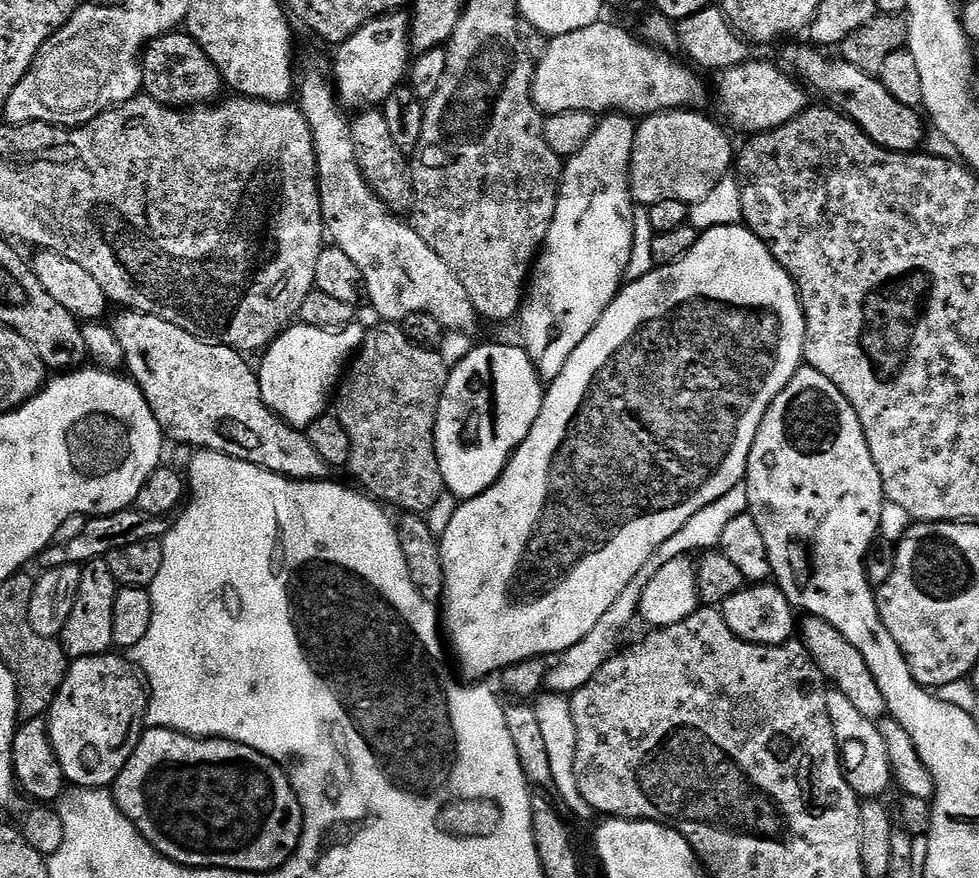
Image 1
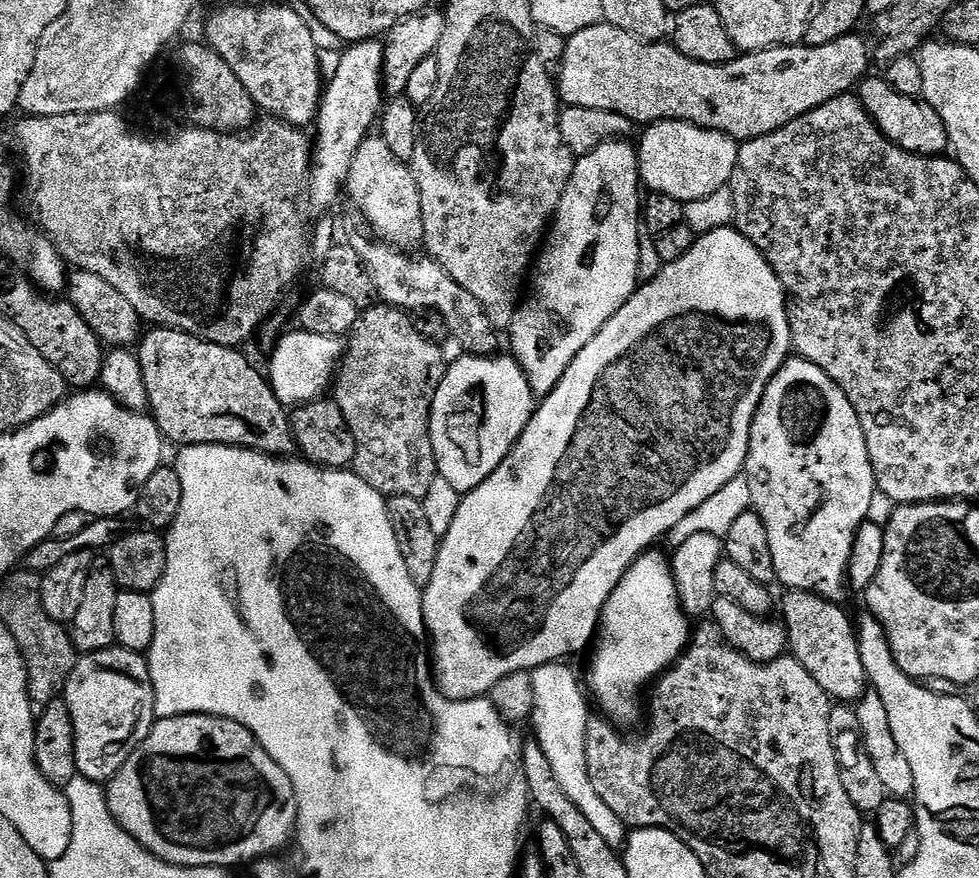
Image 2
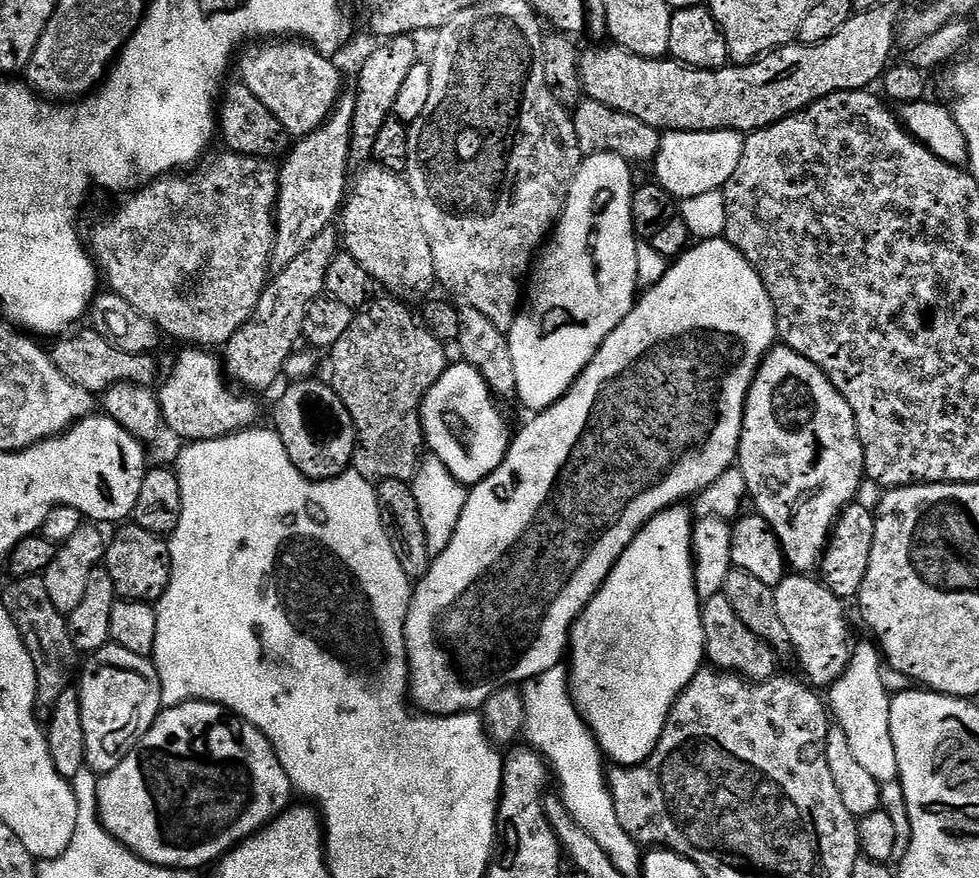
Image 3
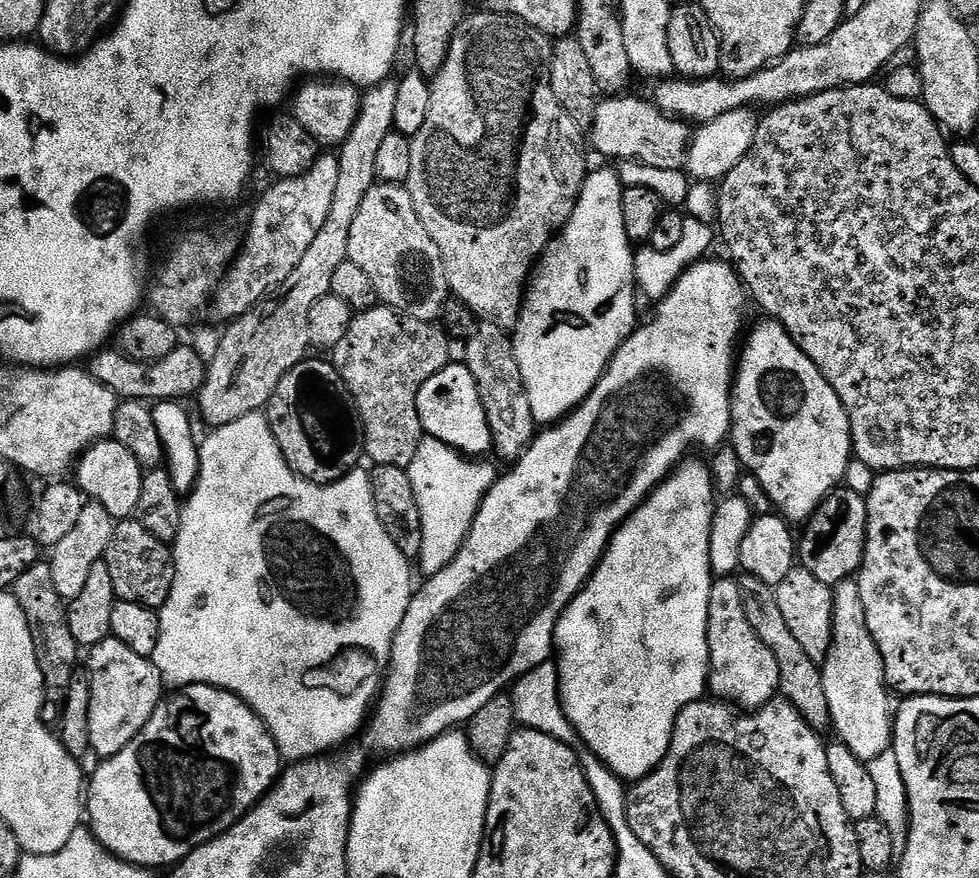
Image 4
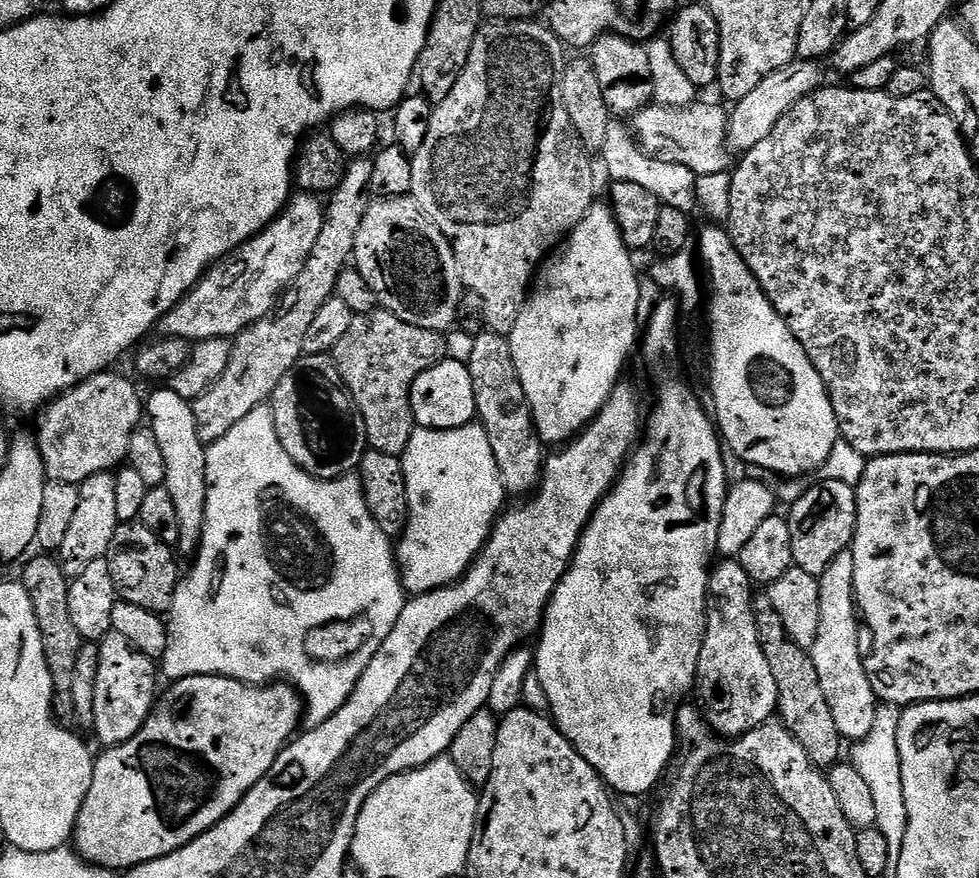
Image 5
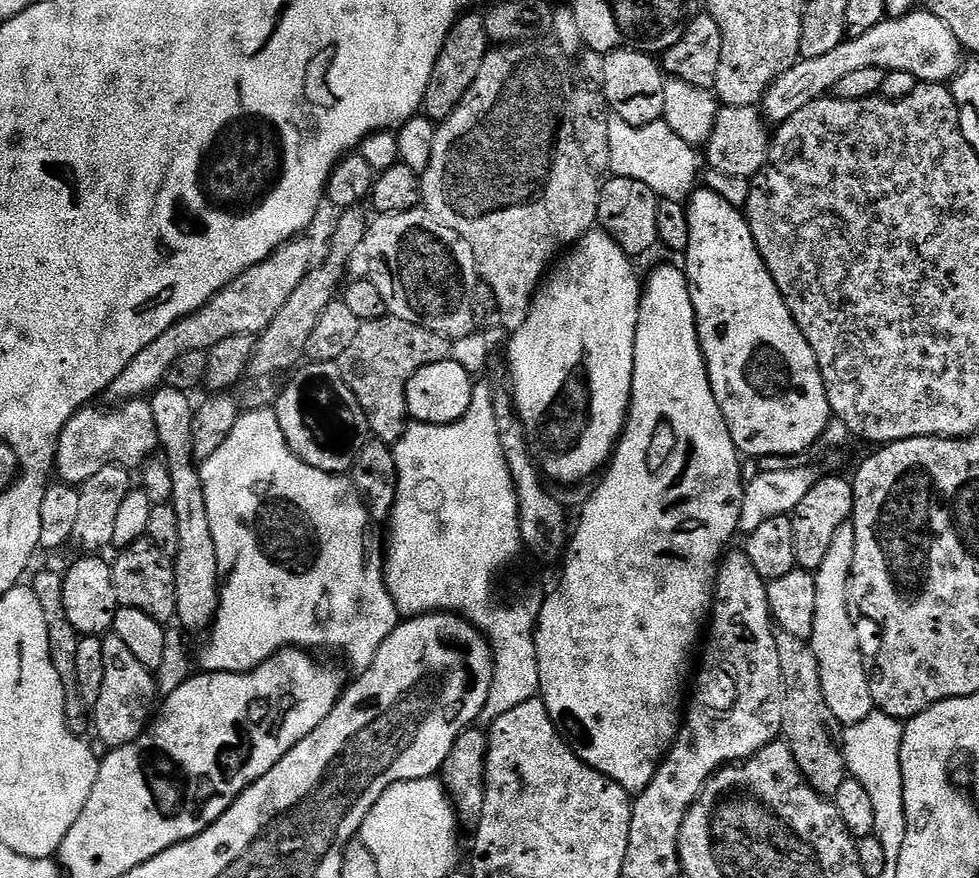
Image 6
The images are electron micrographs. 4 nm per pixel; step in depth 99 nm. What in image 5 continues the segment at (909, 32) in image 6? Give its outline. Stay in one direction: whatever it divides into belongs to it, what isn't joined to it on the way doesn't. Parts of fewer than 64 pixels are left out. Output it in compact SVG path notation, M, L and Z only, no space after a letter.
M797 58L792 63L774 70L774 74L762 78L762 82L758 82L758 87L750 90L746 98L735 101L733 108L736 109L731 109L728 118L729 149L743 154L749 152L754 146L758 146L758 142L762 142L762 138L766 138L766 134L770 134L770 130L778 126L786 110L793 108L798 101L806 98L825 83L824 72L820 67L817 61Z

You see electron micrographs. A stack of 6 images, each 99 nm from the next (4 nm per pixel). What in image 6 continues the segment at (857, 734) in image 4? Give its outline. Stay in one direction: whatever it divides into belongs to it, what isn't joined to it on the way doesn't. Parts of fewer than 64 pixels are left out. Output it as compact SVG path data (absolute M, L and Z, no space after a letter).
M849 522L842 526L842 530L838 530L838 534L834 534L834 542L830 542L830 550L826 558L822 558L822 566L818 566L814 573L818 586L818 599L814 610L814 630L810 641L814 654L818 658L818 670L822 674L822 694L826 694L826 702L830 705L830 710L834 710L834 718L838 718L842 726L862 722L862 718L866 718L874 710L868 685L870 672L866 664L864 668L864 656L860 653L860 640L856 637L856 624L852 621L850 585L853 566L854 526Z

